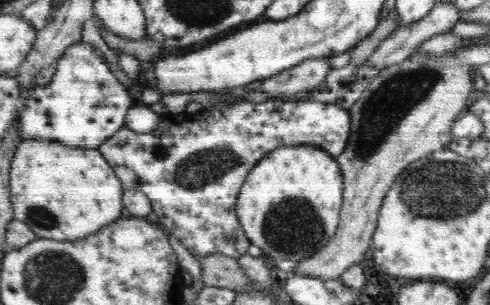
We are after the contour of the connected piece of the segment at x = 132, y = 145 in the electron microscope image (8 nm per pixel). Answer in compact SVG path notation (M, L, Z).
M317 100L300 102L267 101L239 102L223 109L202 107L196 113L168 114L159 120L157 129L149 133L137 133L123 126L112 138L106 139L98 150L108 160L124 190L139 190L151 202L158 223L183 243L195 257L221 253L239 259L247 253L249 238L245 235L236 214L236 201L249 172L271 151L285 146L313 145L338 156L344 151L352 130L348 110L335 104Z

